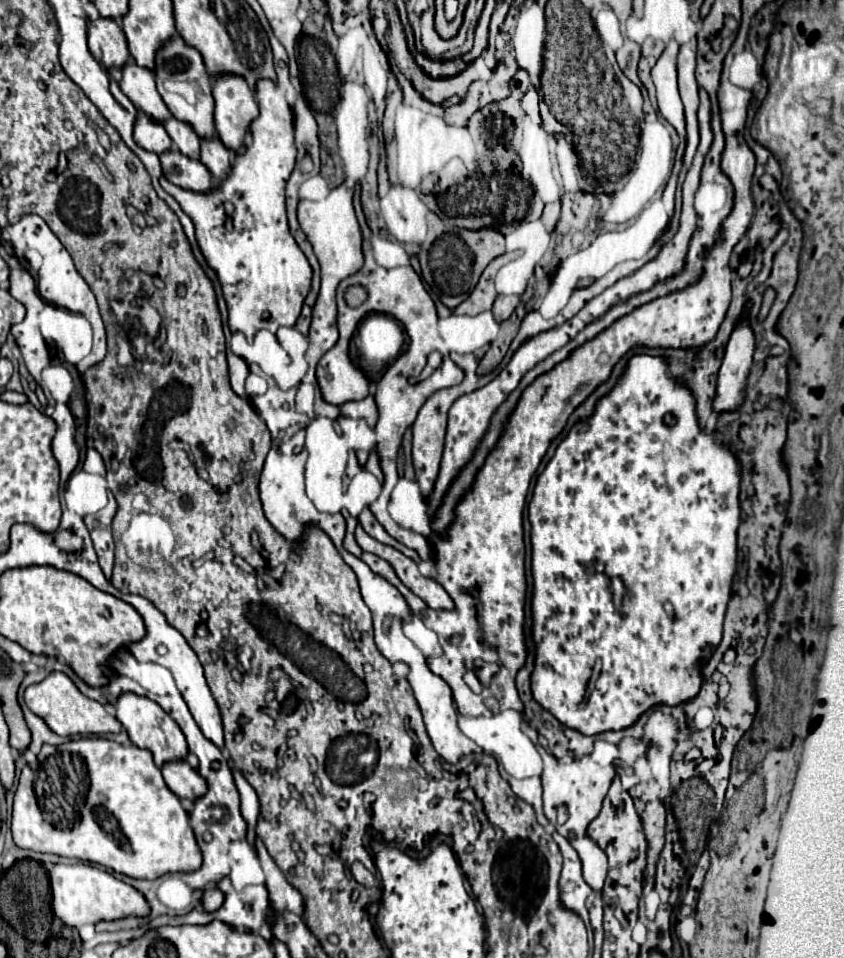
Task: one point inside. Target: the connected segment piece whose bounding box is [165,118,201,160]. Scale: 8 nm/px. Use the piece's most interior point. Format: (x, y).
(186, 141)

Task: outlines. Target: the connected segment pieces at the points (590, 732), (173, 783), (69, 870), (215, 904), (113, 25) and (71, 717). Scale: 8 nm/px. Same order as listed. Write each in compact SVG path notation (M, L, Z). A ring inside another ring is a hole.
M637 354L633 358L627 360L627 366L625 366L625 372L621 374L621 378L617 380L617 384L613 386L613 390L609 394L605 394L603 398L597 400L595 404L595 410L593 414L585 420L585 422L577 422L569 434L565 436L565 440L557 446L553 458L549 460L549 464L545 466L545 470L541 472L541 476L537 478L537 484L535 484L535 490L533 490L533 496L531 496L531 502L529 502L529 522L533 526L533 534L531 534L531 574L533 574L533 596L531 596L531 612L533 612L533 642L535 642L535 664L533 664L533 672L531 672L531 692L533 692L533 698L545 708L549 710L563 726L567 728L573 728L573 730L579 730L581 734L587 734L587 736L597 736L597 734L603 734L603 732L609 732L609 730L625 730L629 728L631 724L635 724L639 720L639 716L643 712L647 712L649 708L657 706L657 704L667 704L667 706L679 706L679 704L687 704L691 702L701 686L703 686L703 664L705 664L705 656L703 656L703 646L711 646L711 652L717 650L719 642L721 642L721 636L723 636L723 620L725 620L725 612L727 612L727 602L731 598L731 584L733 584L733 576L737 572L737 528L741 524L741 506L739 506L739 484L741 484L741 474L739 474L739 458L735 454L733 448L725 446L723 442L717 442L717 436L719 432L707 432L699 426L699 420L697 420L697 412L695 412L695 398L693 398L693 392L677 378L673 378L669 374L669 362L661 356L649 356L649 354ZM613 580L619 580L621 586L623 586L623 594L621 596L615 596L615 588L613 588ZM595 662L601 662L601 668L599 668L599 674L597 674L597 680L595 680L595 688L593 692L587 696L587 686L589 686L589 680L591 680L591 674L593 674L593 668L595 668Z
M185 760L181 762L167 762L163 768L163 778L173 794L179 798L187 798L191 802L203 798L207 792L207 782L203 776L199 776Z
M55 864L49 872L51 878L51 890L53 890L53 912L55 916L71 926L81 928L83 924L97 924L101 920L123 920L129 916L149 916L151 908L141 892L137 892L133 886L117 880L113 874L99 870L89 864Z
M207 888L205 894L203 894L201 904L207 912L215 912L215 910L219 910L219 906L223 906L223 900L225 900L225 896L219 888Z
M99 18L89 24L89 50L107 70L121 70L129 62L127 38L115 20Z
M51 672L43 682L33 684L25 690L25 704L31 712L41 716L47 726L59 736L75 736L75 734L117 734L121 732L121 722L99 702L83 696L69 676L63 672Z

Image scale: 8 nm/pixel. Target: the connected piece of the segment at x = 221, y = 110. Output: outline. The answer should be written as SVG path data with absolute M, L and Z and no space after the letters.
M227 74L213 78L213 98L217 136L229 150L239 152L251 122L259 116L255 94L241 76Z

